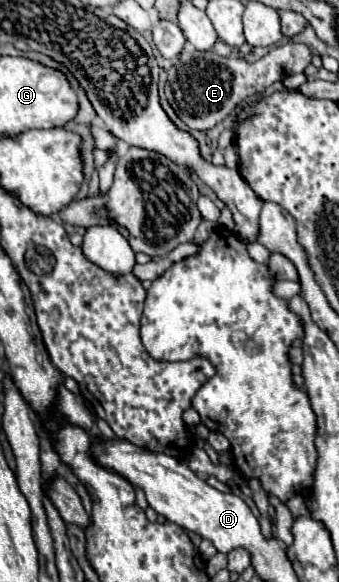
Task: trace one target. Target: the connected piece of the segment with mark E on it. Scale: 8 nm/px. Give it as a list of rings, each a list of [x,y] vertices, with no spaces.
[[[302,43],[276,45],[262,59],[248,63],[244,59],[228,59],[210,51],[184,51],[168,71],[166,97],[178,117],[190,129],[212,129],[228,117],[248,95],[262,93],[268,85],[284,75],[302,73],[312,61],[312,53]]]

